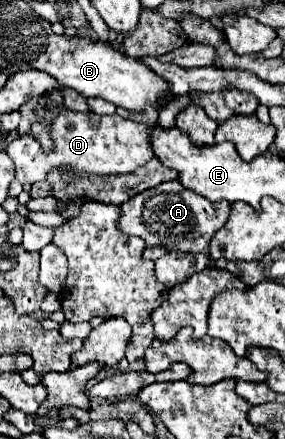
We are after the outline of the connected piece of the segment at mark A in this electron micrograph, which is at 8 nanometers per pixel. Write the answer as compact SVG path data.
M177 179L161 183L153 189L139 193L121 205L119 229L127 235L137 235L145 239L147 247L163 247L167 251L183 251L183 253L207 253L209 241L219 231L231 211L227 201L209 201L189 189L185 189Z

